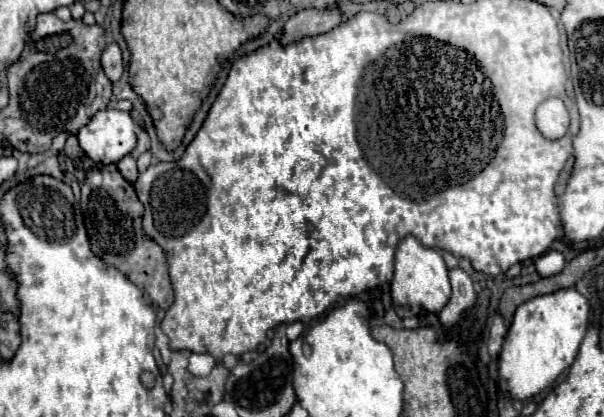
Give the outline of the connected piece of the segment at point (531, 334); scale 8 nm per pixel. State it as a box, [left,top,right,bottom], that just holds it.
[498,289,588,401]

